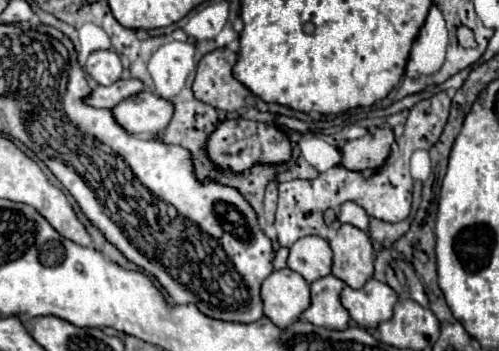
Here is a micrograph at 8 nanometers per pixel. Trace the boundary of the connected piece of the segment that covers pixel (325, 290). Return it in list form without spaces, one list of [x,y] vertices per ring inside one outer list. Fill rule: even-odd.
[[[334,275],[320,277],[310,283],[310,307],[300,315],[300,319],[328,329],[346,329],[350,315],[340,303],[340,291],[344,283]]]

